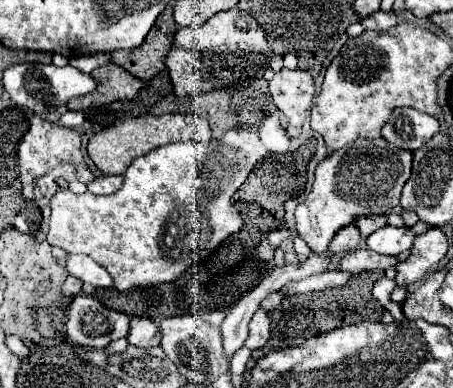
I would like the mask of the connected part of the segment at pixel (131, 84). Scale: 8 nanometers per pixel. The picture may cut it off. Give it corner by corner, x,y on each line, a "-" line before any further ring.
115,63
101,65
93,73
95,73
97,89
89,95
69,99
67,101
69,111
85,111
85,109
101,107
101,105
107,105
113,101
133,99
143,85
137,77
133,77
131,73
127,73
123,67
119,67

